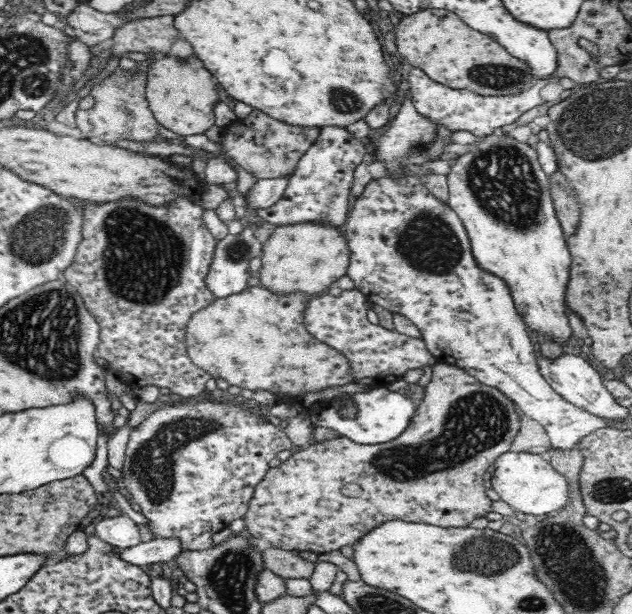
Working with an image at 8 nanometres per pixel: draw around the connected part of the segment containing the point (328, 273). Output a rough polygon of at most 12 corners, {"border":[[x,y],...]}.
{"border":[[278,226],[260,286],[320,295],[347,274],[341,229]]}

